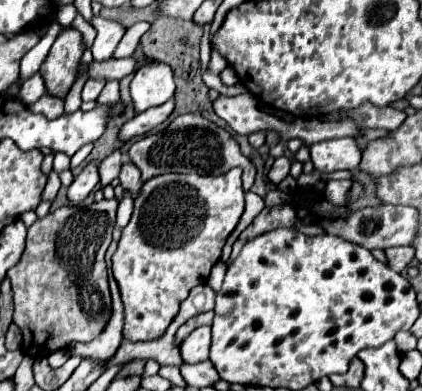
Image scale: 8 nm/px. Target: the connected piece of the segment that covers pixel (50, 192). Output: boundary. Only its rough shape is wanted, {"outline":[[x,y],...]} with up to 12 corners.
{"outline":[[51,171],[42,200],[53,201],[61,187],[58,173]]}

